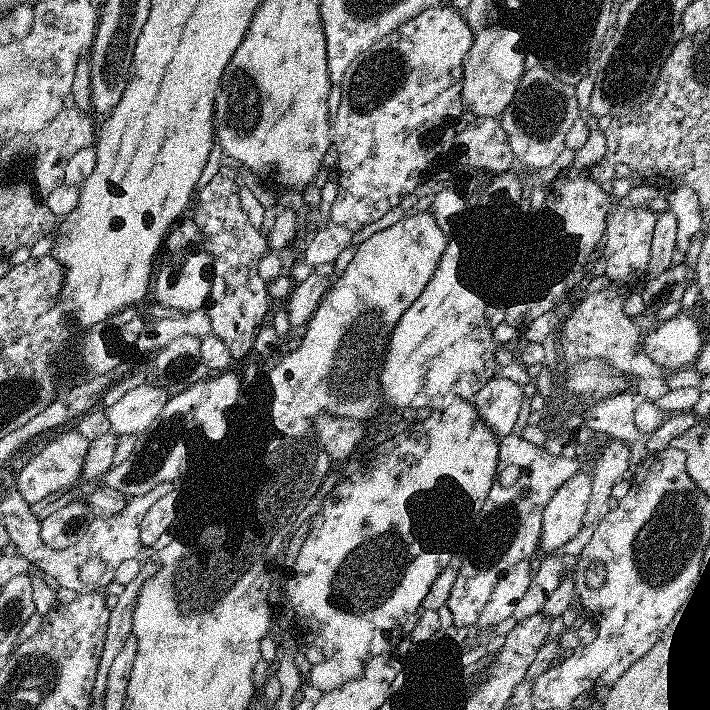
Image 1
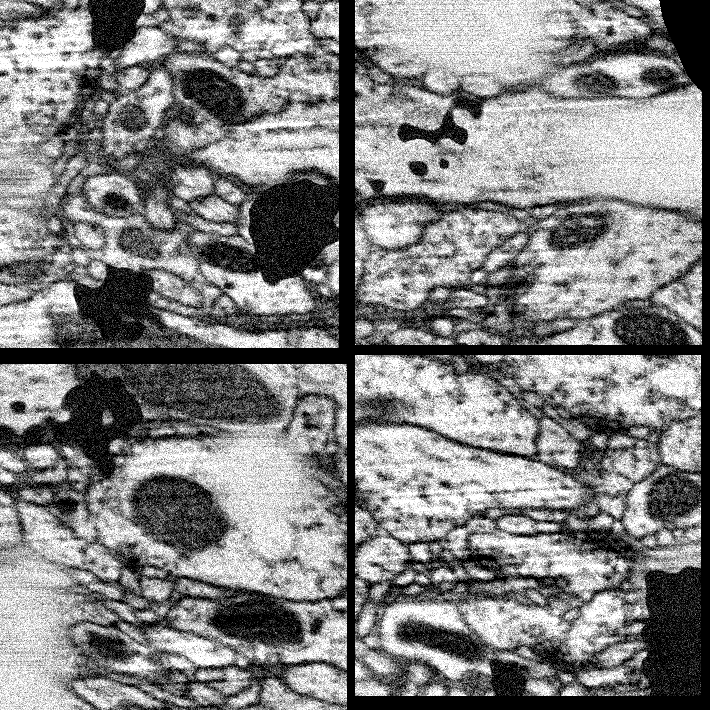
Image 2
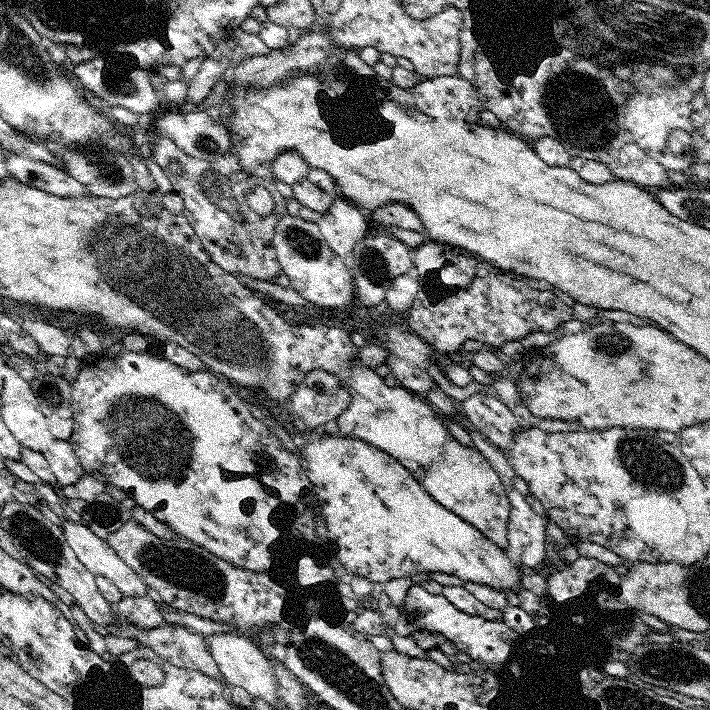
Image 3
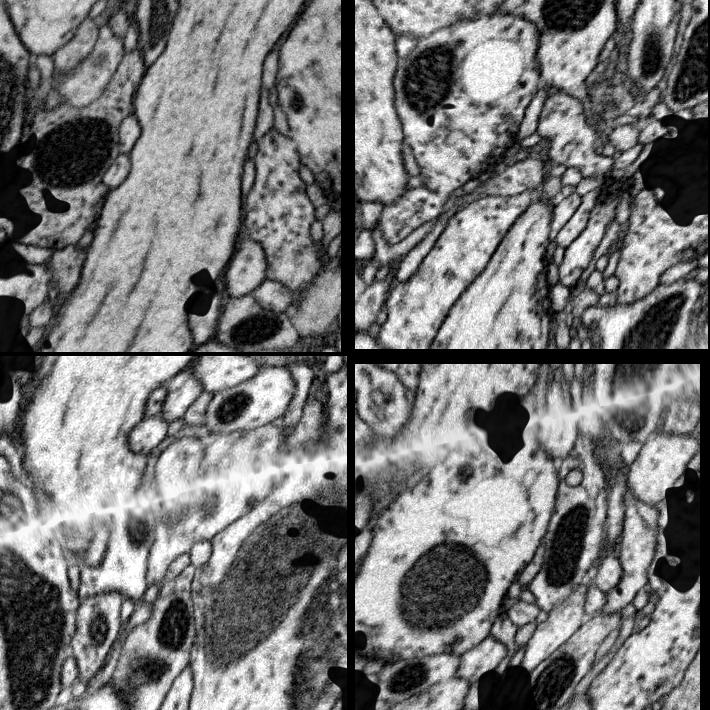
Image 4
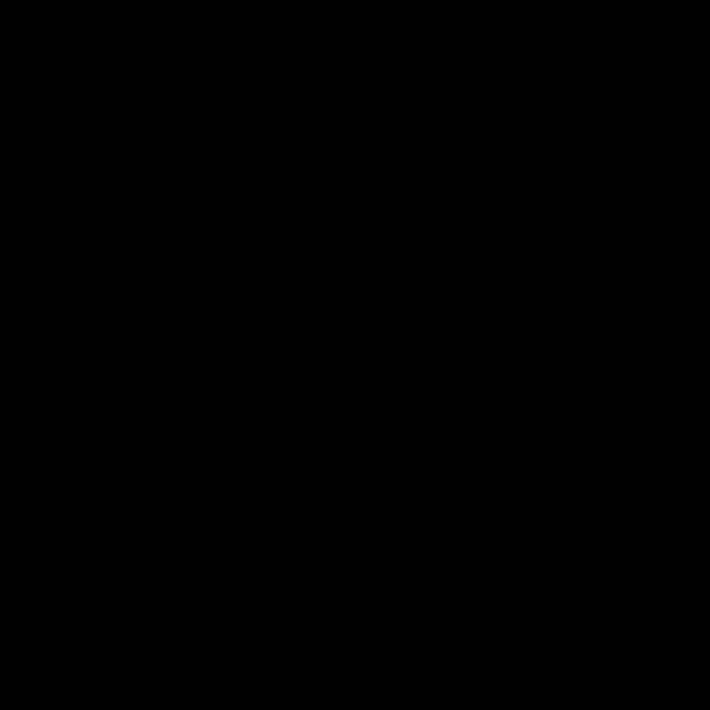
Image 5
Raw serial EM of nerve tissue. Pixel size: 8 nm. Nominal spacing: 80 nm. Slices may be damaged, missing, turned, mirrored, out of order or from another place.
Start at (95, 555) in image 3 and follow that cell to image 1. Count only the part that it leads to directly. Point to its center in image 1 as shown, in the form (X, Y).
(512, 586)

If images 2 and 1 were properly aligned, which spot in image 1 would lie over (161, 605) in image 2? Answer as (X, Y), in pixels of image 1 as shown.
(446, 627)

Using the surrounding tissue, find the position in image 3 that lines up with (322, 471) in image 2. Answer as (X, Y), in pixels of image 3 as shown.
(304, 456)

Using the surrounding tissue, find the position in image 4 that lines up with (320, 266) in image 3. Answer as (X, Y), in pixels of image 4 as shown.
(259, 388)

